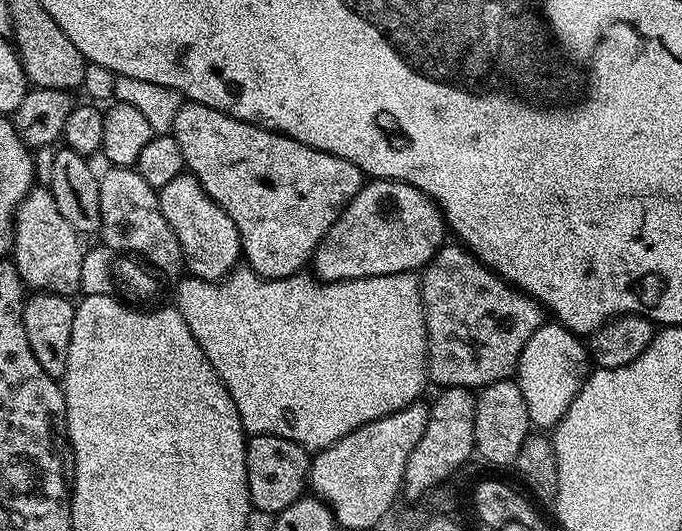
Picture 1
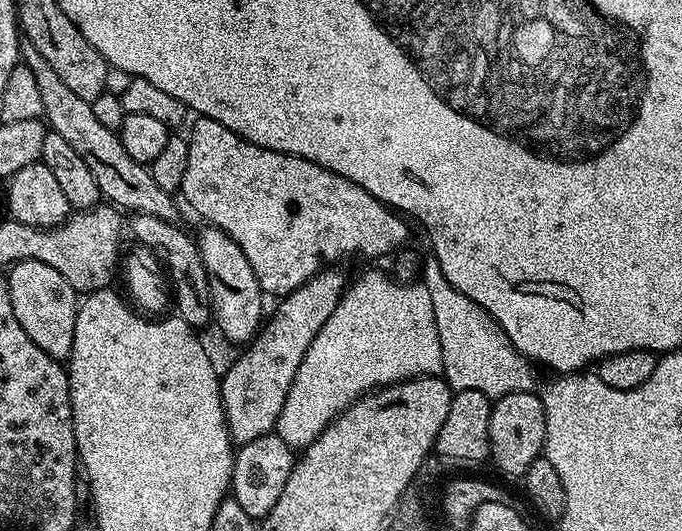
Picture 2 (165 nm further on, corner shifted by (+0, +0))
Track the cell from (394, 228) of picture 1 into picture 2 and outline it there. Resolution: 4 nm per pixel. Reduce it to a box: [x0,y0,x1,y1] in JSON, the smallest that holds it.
[220,266,346,445]

